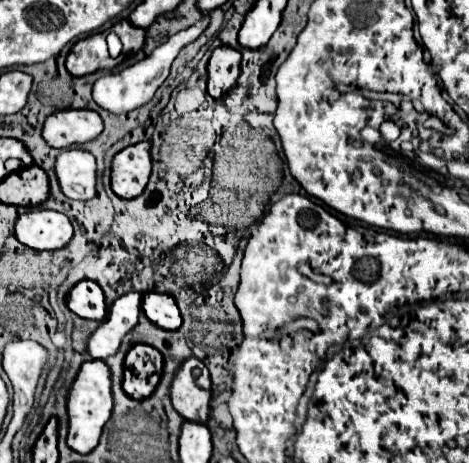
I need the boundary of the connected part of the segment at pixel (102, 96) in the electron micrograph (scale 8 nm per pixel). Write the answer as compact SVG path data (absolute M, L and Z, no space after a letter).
M203 18L201 24L195 24L195 26L187 28L187 30L181 30L181 32L173 34L167 42L163 42L161 46L157 46L157 48L155 48L149 56L145 56L143 60L139 60L139 62L135 62L135 64L131 64L131 66L127 66L127 68L123 68L123 70L119 70L119 72L115 72L115 74L105 74L105 76L97 78L95 84L93 84L93 90L91 90L93 100L95 100L101 108L105 108L107 112L113 112L113 114L125 114L125 112L131 112L131 110L135 110L135 108L147 104L147 102L153 98L155 90L157 90L157 88L165 82L165 78L169 76L171 62L175 60L175 56L179 54L179 50L181 50L185 44L197 40L197 36L199 36L205 28L207 28L207 18Z

